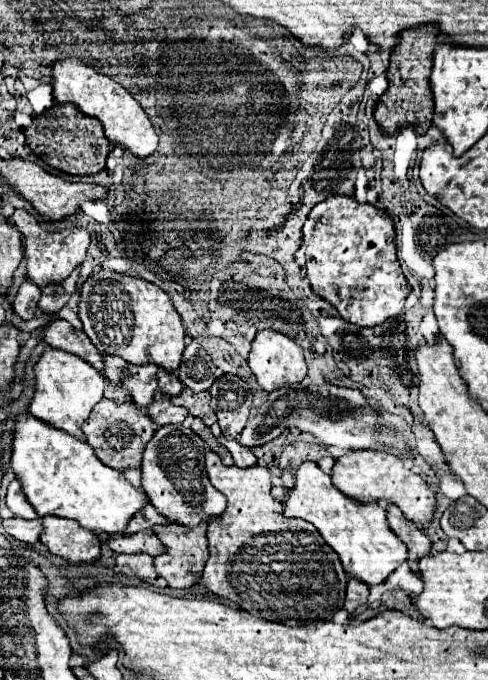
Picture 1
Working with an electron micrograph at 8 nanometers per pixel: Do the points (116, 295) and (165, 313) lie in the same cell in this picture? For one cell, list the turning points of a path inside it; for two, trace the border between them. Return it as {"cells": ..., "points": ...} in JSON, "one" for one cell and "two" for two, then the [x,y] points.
{"cells":"one","points":[[140,306]]}

